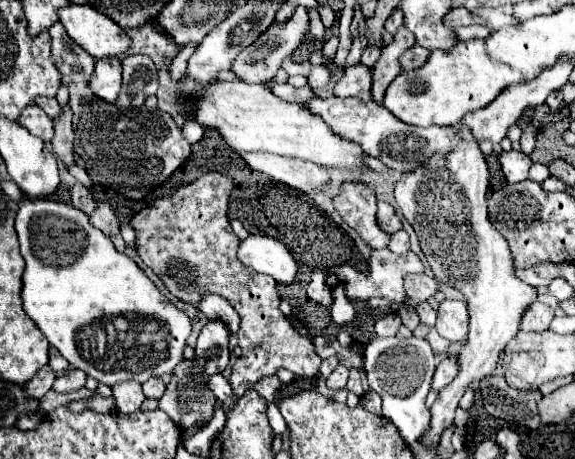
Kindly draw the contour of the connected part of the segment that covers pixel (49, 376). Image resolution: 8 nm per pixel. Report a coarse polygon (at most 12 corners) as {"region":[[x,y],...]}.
{"region":[[43,366],[27,384],[27,398],[41,400],[53,386],[55,372]]}

